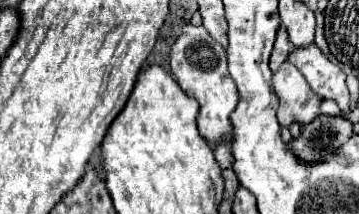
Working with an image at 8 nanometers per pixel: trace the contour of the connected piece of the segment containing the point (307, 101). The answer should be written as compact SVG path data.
M284 61L272 75L272 87L280 99L278 121L282 127L290 127L292 123L308 125L314 117L322 115L322 99L310 89L304 75L290 61Z

